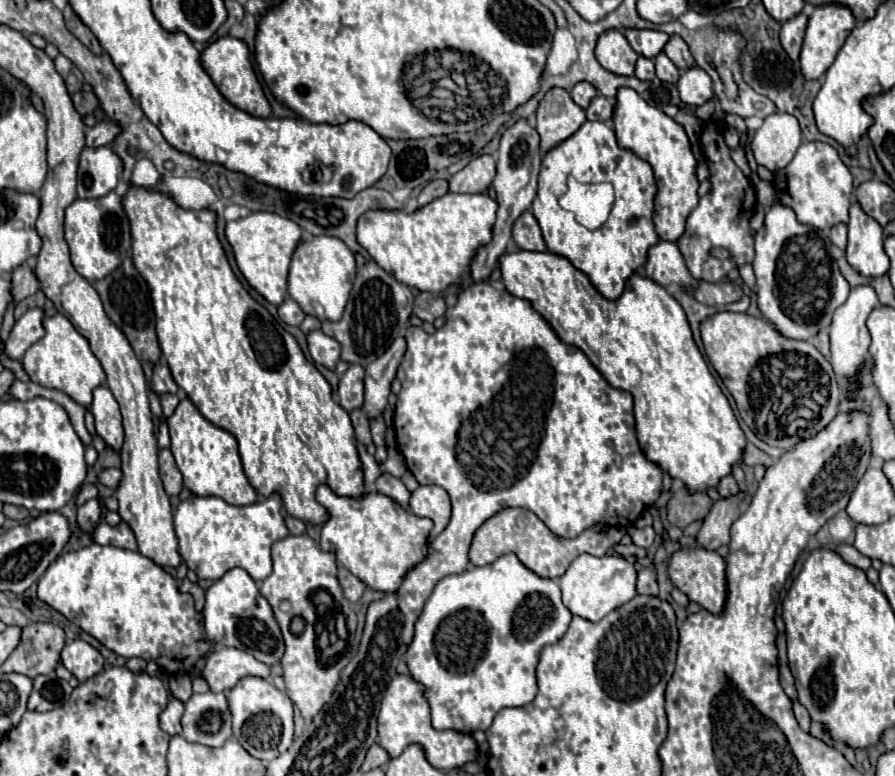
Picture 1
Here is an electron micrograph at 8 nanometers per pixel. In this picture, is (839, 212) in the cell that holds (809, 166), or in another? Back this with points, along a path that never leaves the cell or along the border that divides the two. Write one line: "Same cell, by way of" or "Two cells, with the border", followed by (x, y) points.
Same cell, by way of (825, 189)

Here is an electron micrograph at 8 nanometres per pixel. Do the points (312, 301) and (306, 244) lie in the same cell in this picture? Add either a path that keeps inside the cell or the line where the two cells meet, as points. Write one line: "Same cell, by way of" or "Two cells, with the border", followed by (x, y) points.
Same cell, by way of (325, 252)

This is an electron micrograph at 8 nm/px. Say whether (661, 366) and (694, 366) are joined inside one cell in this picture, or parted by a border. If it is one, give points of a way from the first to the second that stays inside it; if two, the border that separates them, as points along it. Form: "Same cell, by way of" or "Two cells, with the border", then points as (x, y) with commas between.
Same cell, by way of (678, 370)

